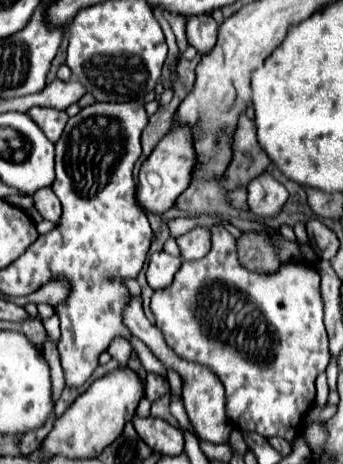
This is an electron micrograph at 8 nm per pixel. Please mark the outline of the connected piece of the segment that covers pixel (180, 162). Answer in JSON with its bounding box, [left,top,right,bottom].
[137,124,197,214]

